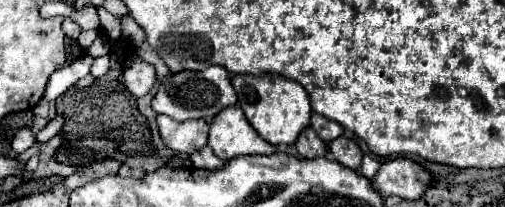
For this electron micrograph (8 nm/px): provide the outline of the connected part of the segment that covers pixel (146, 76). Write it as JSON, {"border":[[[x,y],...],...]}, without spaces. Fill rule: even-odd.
{"border":[[[132,57],[124,71],[124,85],[134,97],[146,95],[156,83],[156,69],[142,61],[140,57]]]}

